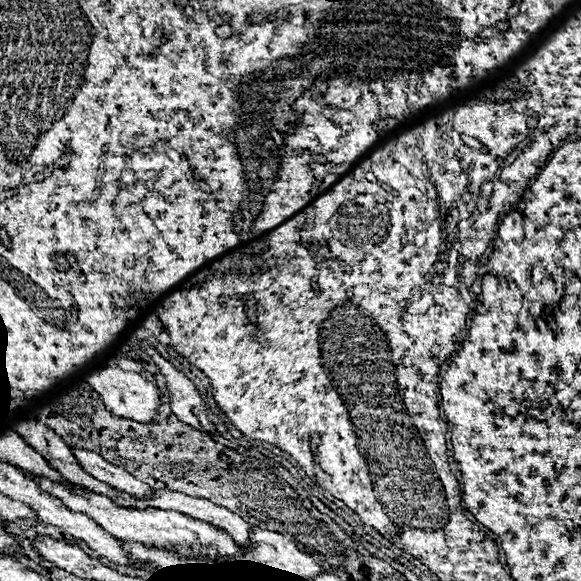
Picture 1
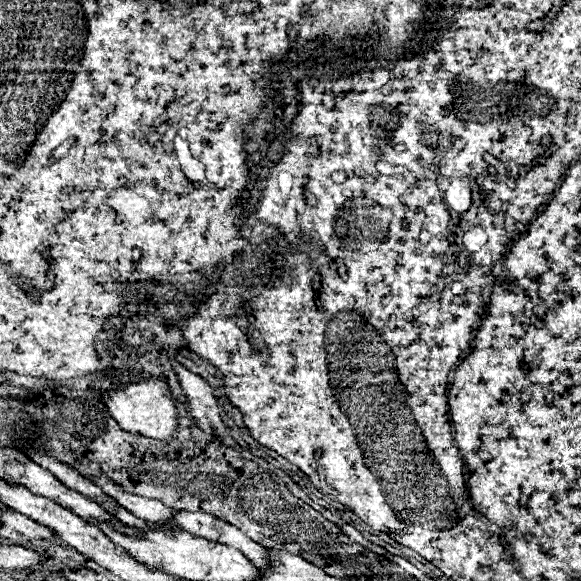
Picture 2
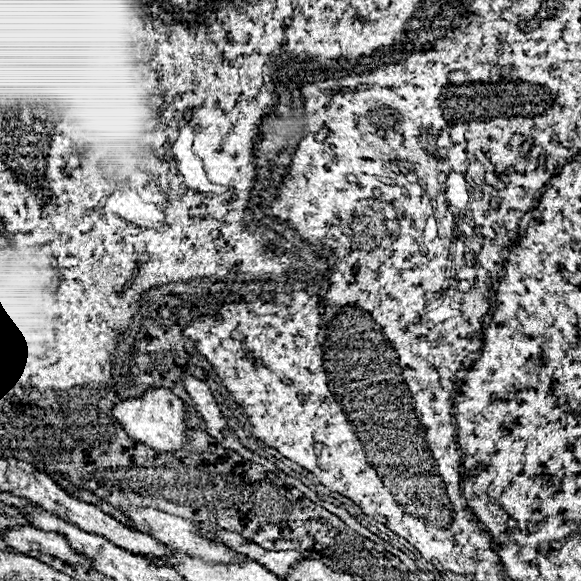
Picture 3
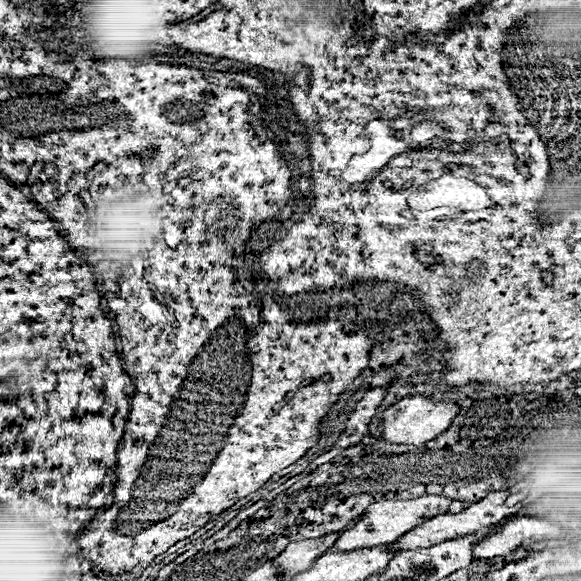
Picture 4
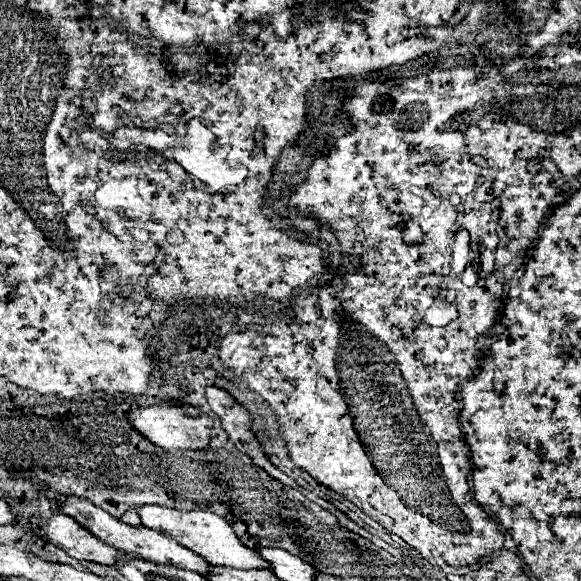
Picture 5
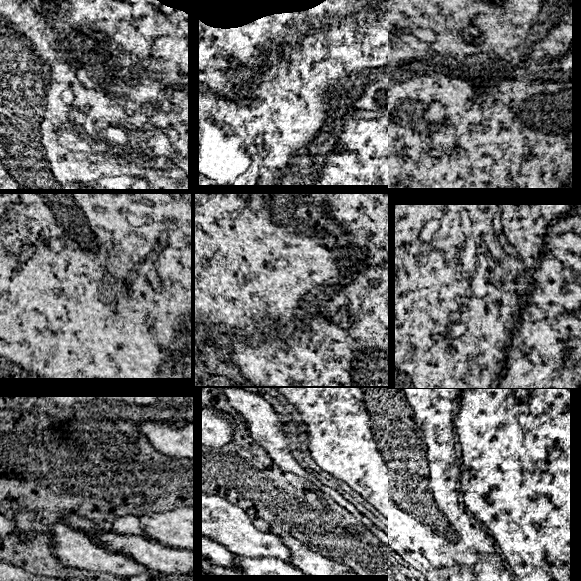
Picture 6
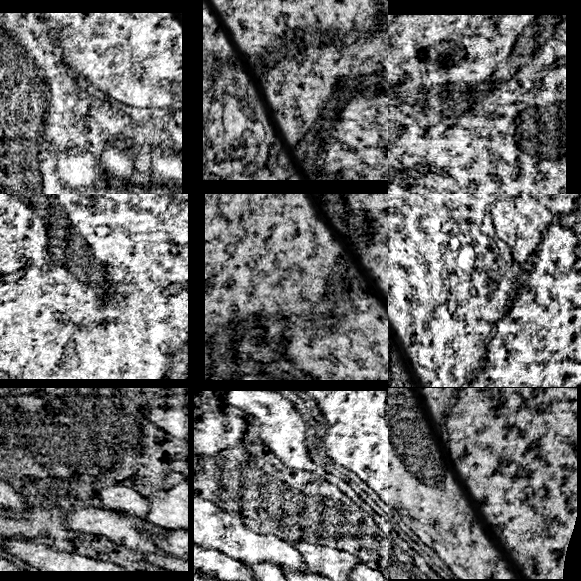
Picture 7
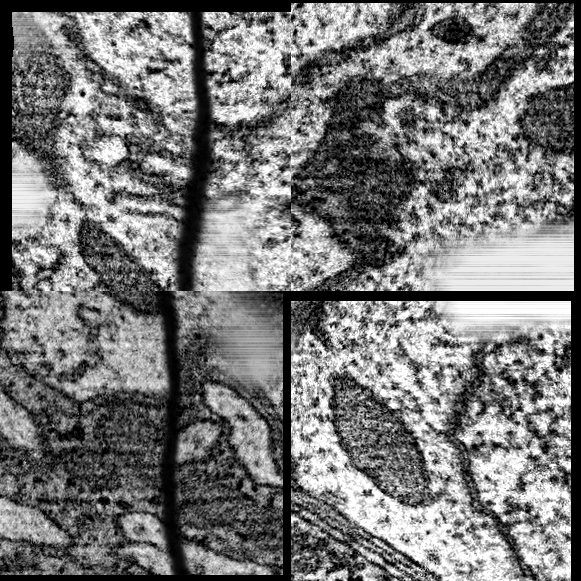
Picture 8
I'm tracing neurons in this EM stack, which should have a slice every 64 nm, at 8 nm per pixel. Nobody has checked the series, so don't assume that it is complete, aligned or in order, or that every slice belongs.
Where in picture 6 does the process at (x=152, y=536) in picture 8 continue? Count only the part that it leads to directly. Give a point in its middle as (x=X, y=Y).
(x=126, y=525)

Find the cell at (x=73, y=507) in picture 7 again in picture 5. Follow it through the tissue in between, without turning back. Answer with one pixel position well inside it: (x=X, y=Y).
(x=62, y=530)

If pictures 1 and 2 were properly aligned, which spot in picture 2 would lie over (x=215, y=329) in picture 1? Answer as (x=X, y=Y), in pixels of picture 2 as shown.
(x=224, y=326)

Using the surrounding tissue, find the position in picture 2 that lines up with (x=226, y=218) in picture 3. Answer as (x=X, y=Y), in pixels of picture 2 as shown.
(x=227, y=213)

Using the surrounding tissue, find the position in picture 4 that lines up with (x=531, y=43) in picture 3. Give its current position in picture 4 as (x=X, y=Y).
(x=18, y=58)

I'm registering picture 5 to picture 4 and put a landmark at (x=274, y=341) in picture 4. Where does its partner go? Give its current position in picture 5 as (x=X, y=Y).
(x=305, y=328)

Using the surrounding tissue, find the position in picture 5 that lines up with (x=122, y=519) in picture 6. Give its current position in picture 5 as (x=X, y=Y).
(x=127, y=513)

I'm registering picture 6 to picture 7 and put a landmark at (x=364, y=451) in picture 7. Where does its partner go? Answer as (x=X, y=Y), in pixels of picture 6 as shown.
(x=356, y=461)

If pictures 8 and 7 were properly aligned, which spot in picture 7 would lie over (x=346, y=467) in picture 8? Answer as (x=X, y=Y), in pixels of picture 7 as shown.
(x=387, y=442)

